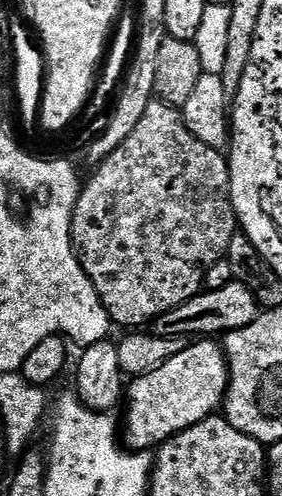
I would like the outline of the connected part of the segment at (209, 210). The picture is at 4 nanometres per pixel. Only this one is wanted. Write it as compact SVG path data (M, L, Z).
M154 101L147 105L147 113L135 125L131 137L115 149L115 153L108 155L103 162L96 164L93 176L84 180L80 188L77 204L73 206L71 216L71 234L73 236L73 250L75 257L81 262L81 267L87 273L87 277L93 282L95 293L100 297L101 304L105 306L105 312L109 314L110 320L125 329L141 329L144 325L152 324L163 313L191 301L196 295L201 294L205 286L205 274L211 265L215 265L220 259L226 258L228 247L231 245L232 237L239 231L236 211L232 207L231 185L229 184L229 161L218 148L211 145L203 145L191 129L187 129L184 114L176 107L160 101Z

